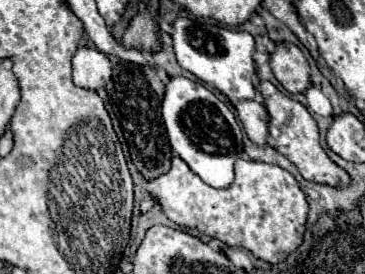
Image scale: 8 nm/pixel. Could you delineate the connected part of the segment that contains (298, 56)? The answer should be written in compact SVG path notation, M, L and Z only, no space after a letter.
M279 43L275 53L271 53L271 69L277 81L289 93L305 93L311 85L309 63L303 51L293 43Z

